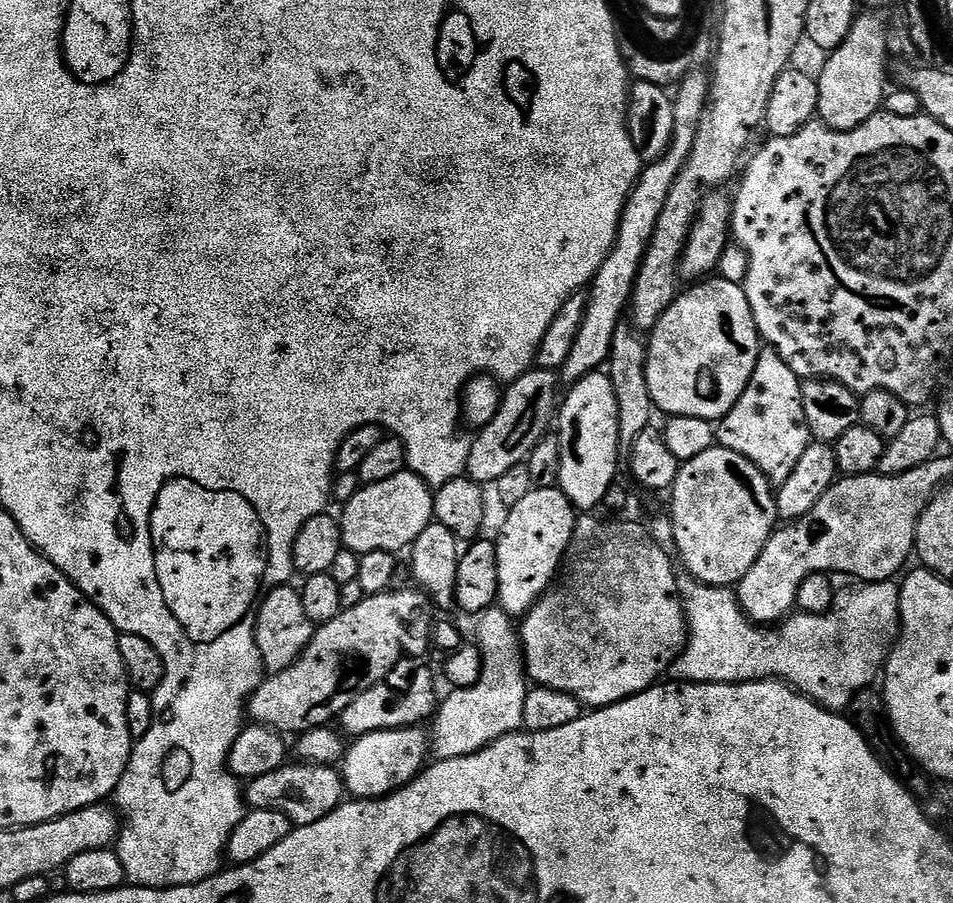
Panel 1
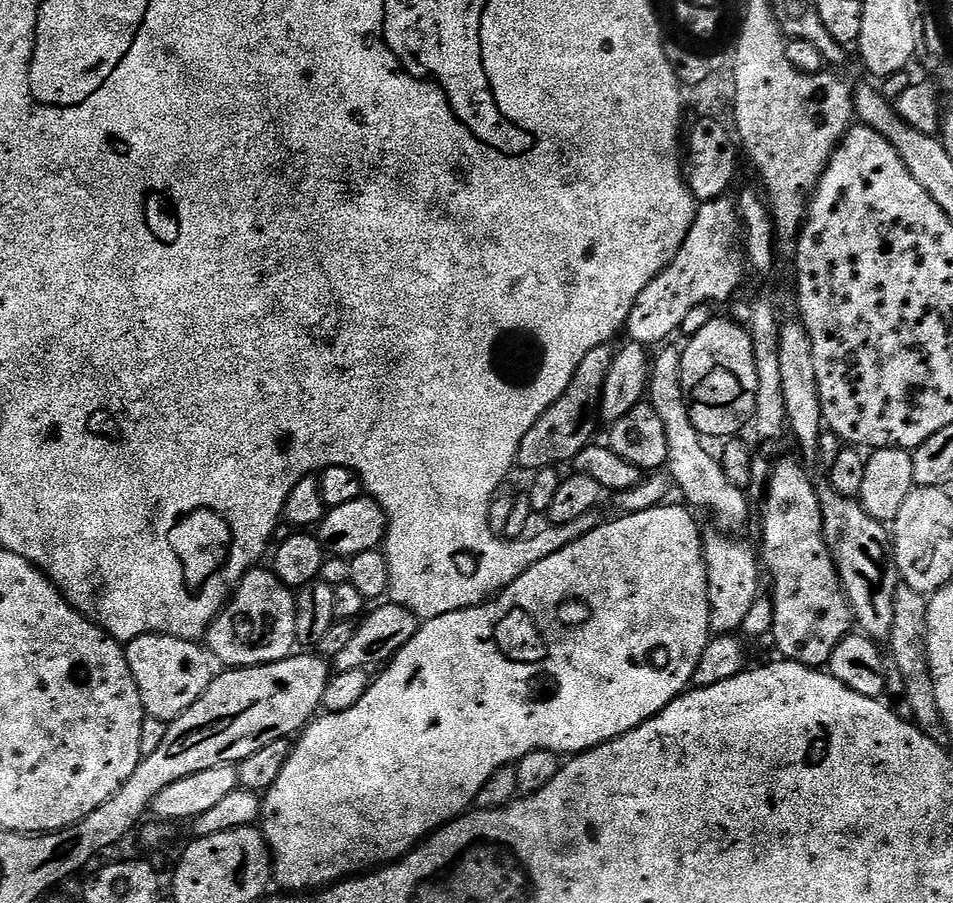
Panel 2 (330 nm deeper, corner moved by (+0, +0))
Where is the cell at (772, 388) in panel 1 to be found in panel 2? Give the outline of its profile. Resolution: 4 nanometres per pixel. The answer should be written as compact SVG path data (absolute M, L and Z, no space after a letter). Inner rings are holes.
M781 459L769 478L762 506L764 517L760 520L759 551L762 553L762 564L767 575L768 572L772 575L770 599L774 606L774 626L770 633L771 639L776 639L776 648L780 651L777 653L783 659L805 664L808 668L823 669L830 654L834 654L834 646L838 646L838 642L842 642L842 638L853 631L854 621L852 607L848 605L844 588L840 584L840 575L824 541L820 493L817 485L808 481L807 474L794 461Z

